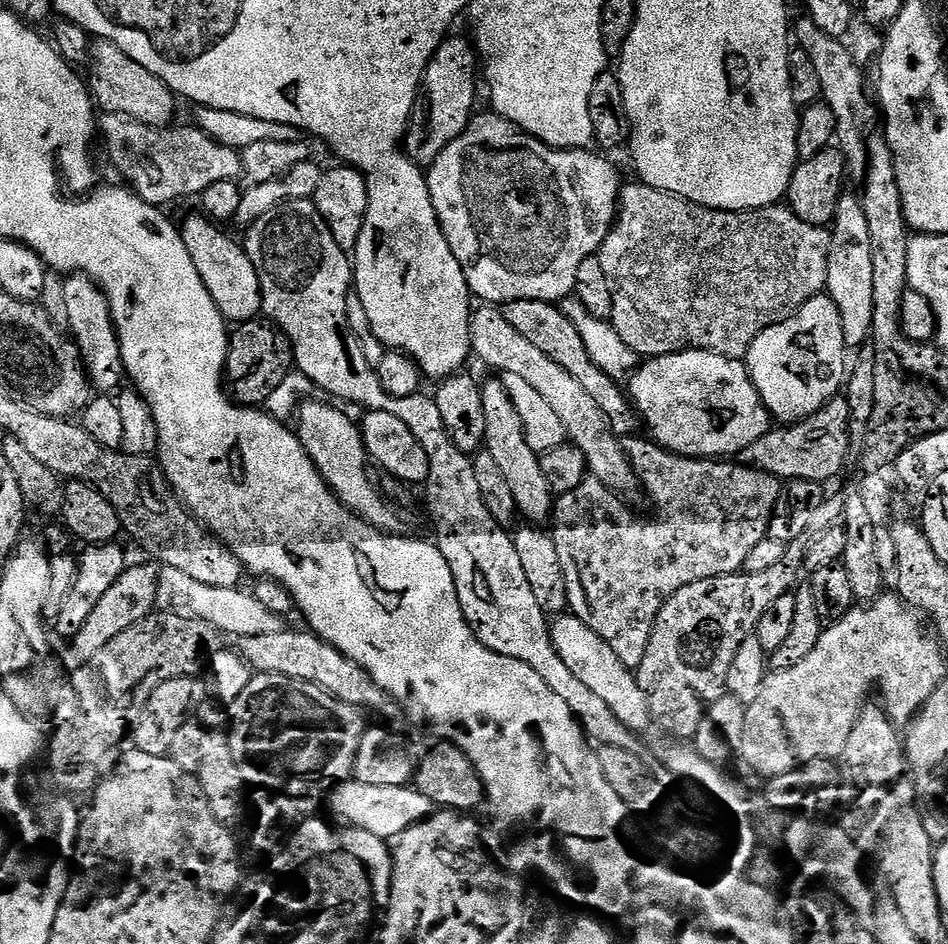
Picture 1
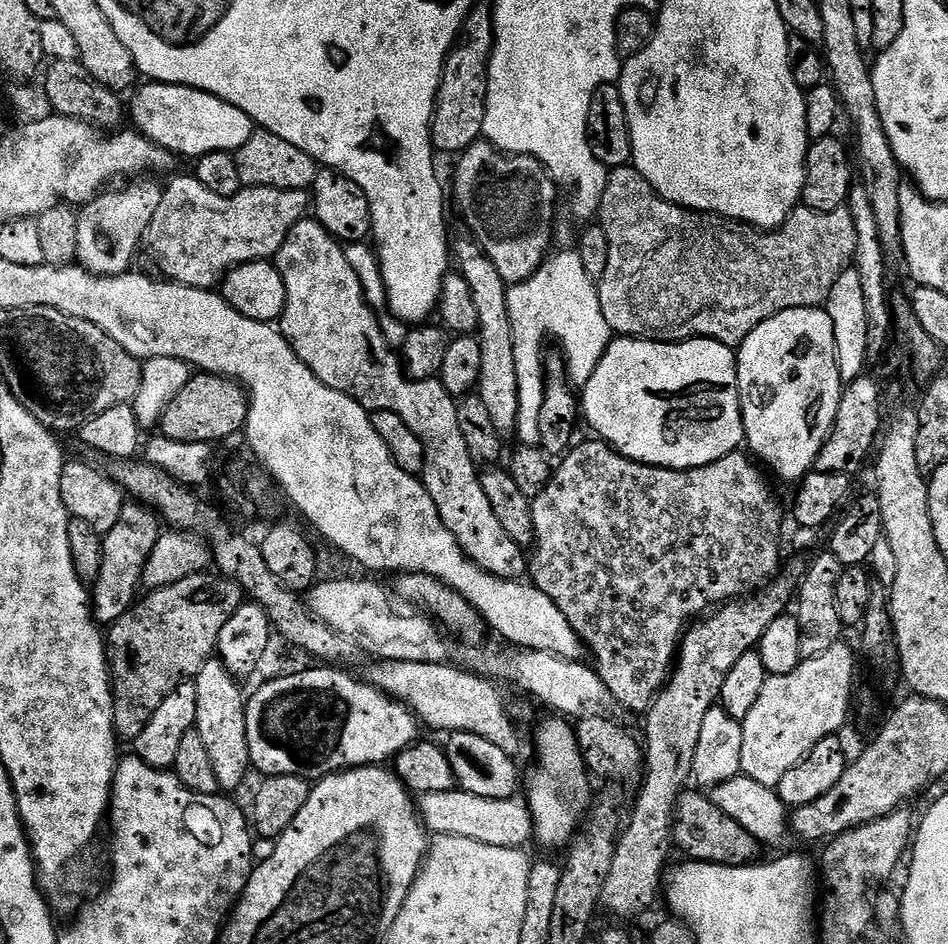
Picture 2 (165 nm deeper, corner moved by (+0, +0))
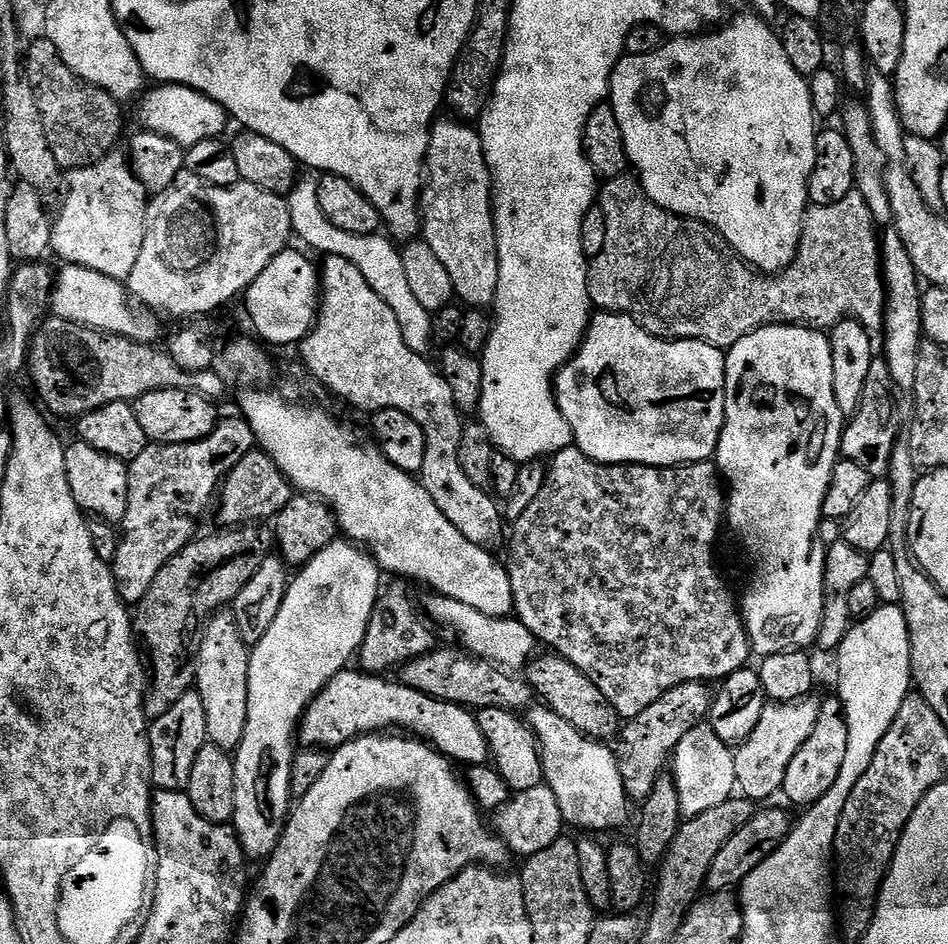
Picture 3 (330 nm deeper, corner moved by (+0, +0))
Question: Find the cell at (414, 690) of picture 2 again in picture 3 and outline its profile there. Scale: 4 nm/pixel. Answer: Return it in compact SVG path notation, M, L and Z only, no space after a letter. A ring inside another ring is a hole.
M547 706L533 707L527 713L526 724L532 730L536 745L540 747L543 783L554 792L565 825L569 829L581 828L579 831L584 834L600 834L596 832L608 832L611 828L622 827L628 820L630 797L618 770L615 751L607 743L591 740L589 736L574 730L566 718L558 718L558 714L554 714L554 710Z

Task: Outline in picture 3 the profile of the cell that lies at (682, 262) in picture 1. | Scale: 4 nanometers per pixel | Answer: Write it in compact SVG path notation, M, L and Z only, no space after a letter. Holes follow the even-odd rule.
M625 174L616 176L613 180L604 180L598 192L598 207L606 218L606 242L602 245L602 254L591 257L588 265L588 297L592 299L593 305L599 311L619 312L625 316L631 316L638 322L638 326L642 326L652 336L658 336L662 340L701 340L715 348L727 350L742 338L746 338L746 334L771 324L799 324L817 330L830 330L843 320L857 320L861 326L873 334L879 333L884 327L884 301L886 297L884 294L884 274L880 263L878 232L876 236L878 225L870 214L870 206L866 206L866 198L862 198L860 192L853 190L850 194L846 194L846 198L842 198L842 202L834 202L830 206L812 204L804 213L804 225L795 258L792 259L788 268L775 274L757 272L708 224L703 224L701 220L667 212L665 208L658 206L644 195L644 188L635 175Z

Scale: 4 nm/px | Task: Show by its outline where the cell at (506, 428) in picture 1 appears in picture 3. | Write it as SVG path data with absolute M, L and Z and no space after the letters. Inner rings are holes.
M437 119L428 134L426 179L420 193L422 239L434 250L434 258L450 273L455 299L469 309L484 310L495 305L498 290L492 175L486 166L479 131L471 123L451 119Z

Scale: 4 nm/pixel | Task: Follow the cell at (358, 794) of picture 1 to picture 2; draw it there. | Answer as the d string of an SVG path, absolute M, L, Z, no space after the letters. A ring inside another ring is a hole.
M453 790L446 794L426 794L419 797L418 815L427 831L436 836L457 836L474 838L474 842L486 842L486 846L506 846L507 848L524 848L527 840L533 839L532 821L528 814L527 803L523 799L513 798L478 798L478 794Z

